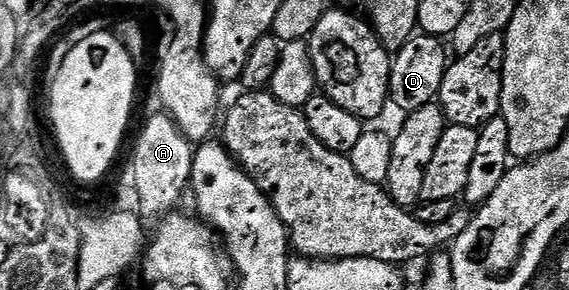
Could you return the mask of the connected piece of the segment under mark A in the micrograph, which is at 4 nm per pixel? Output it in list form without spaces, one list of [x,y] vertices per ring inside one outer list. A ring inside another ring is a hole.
[[[168,114],[153,116],[141,128],[141,137],[133,148],[131,167],[136,175],[135,190],[139,192],[140,215],[164,217],[178,207],[185,188],[190,187],[194,145],[177,129]]]

